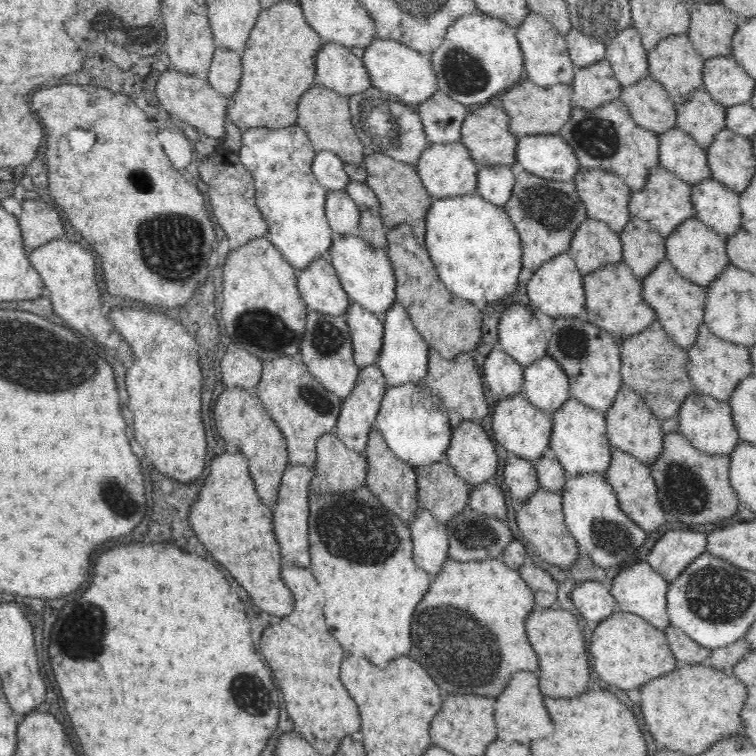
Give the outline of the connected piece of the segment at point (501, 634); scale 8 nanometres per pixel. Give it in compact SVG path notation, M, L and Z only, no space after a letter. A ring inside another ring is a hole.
M448 558L441 569L414 612L410 658L428 670L443 694L472 694L495 700L514 672L538 671L536 651L527 639L524 625L526 616L536 607L534 591L516 569L506 566L500 558L470 562Z

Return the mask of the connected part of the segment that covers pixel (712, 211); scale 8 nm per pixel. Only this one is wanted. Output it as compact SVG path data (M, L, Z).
M706 178L691 186L695 216L720 235L732 236L742 224L740 197L725 184Z

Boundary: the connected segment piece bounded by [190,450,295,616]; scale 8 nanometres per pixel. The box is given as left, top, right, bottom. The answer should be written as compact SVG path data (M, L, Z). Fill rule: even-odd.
M228 450L222 455L214 456L206 480L210 480L210 488L202 492L202 496L190 510L190 524L194 526L200 542L216 558L216 562L220 562L226 570L230 570L230 574L240 582L240 586L250 592L256 606L274 616L288 616L294 610L295 600L294 595L290 594L290 589L286 588L286 584L282 584L280 548L274 536L273 511L260 502L254 479L248 471L247 459L240 452L229 454Z

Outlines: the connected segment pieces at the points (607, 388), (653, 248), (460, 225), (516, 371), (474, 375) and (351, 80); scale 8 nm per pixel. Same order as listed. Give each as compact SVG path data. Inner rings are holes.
M559 317L554 319L548 354L566 374L571 398L603 413L610 408L623 384L621 354L610 333L592 326L590 321L580 321L577 317Z
M632 216L618 236L622 241L622 260L639 279L667 259L664 236L640 217Z
M477 192L464 196L448 196L433 199L425 220L425 246L440 280L456 296L480 306L486 302L506 299L518 288L518 276L522 270L522 243L520 235L504 207L484 200Z
M492 350L484 361L484 386L494 400L523 393L524 366L506 352Z
M434 349L429 350L428 369L424 378L424 384L433 395L440 400L440 405L445 406L449 421L456 426L462 420L472 420L481 423L486 416L490 416L490 406L484 397L482 388L482 376L474 363L471 353L460 354L453 360L445 360Z
M325 41L315 55L315 80L347 98L372 87L361 58L341 44Z

